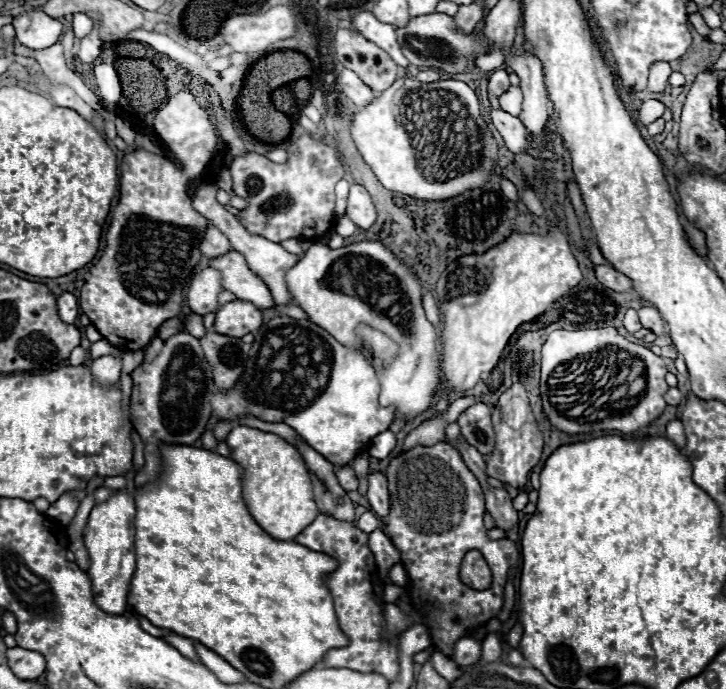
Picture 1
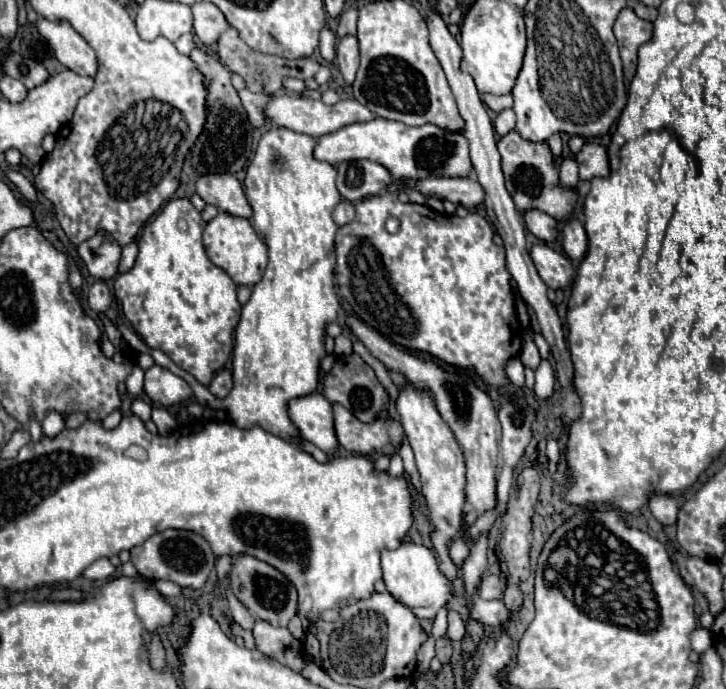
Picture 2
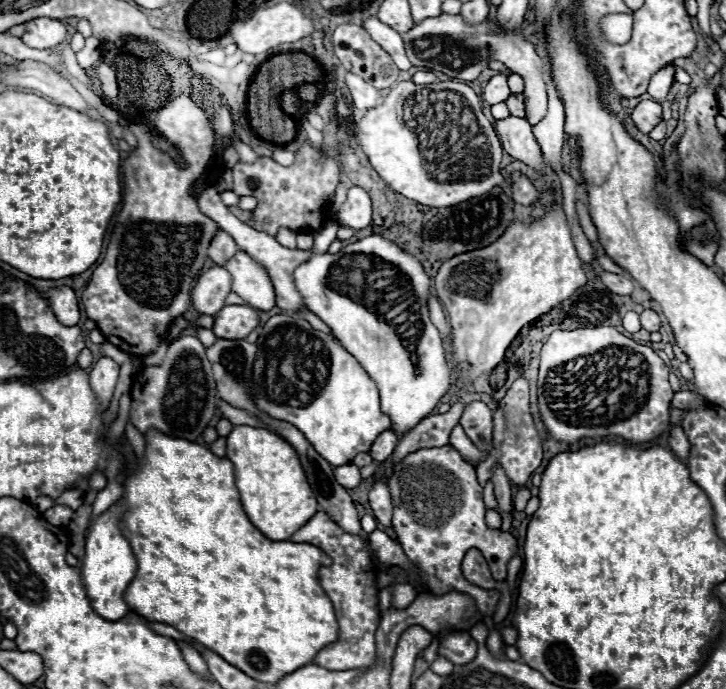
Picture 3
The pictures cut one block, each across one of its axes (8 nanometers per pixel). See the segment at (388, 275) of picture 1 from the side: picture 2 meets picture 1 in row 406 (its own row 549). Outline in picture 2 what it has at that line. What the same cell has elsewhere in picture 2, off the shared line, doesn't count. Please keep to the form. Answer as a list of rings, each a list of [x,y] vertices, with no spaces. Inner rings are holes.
[[[400,544],[396,550],[382,552],[382,570],[384,570],[384,584],[388,592],[408,608],[418,618],[434,618],[440,606],[444,606],[452,598],[452,584],[440,574],[438,562],[426,546],[420,544]]]

